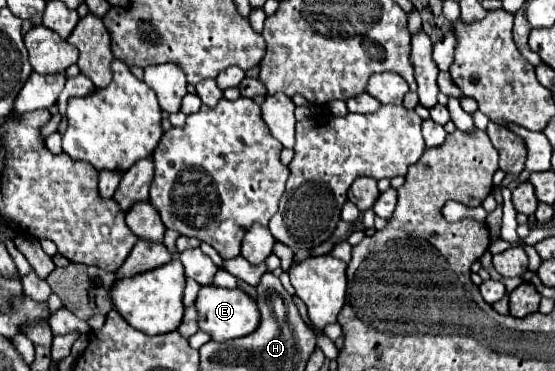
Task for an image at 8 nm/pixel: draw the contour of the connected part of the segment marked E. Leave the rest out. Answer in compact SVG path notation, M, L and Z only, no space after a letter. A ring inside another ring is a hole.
M206 285L200 289L196 305L200 315L200 329L208 331L214 341L246 337L260 325L260 311L256 301L250 295L246 295L242 289L222 289L222 287Z

